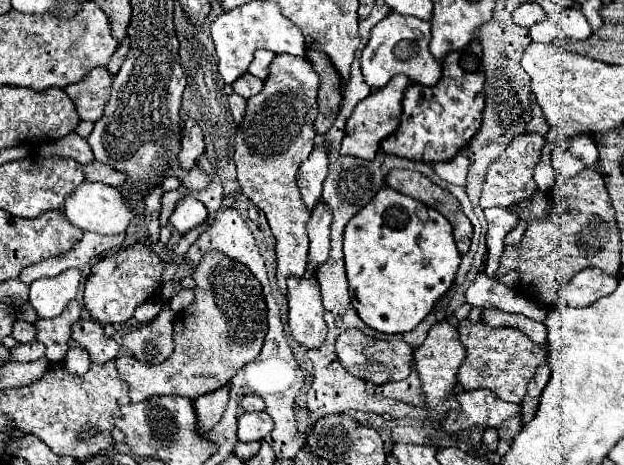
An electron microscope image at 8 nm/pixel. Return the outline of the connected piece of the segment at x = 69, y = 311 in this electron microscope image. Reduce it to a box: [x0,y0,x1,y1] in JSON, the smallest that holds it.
[35,301,81,361]

